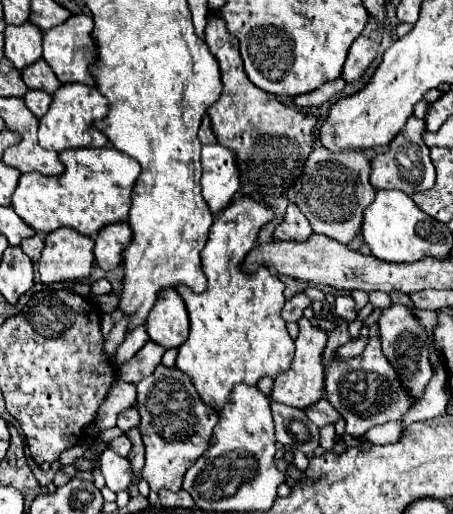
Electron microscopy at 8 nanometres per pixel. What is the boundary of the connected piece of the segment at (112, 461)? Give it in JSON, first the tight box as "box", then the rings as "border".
{"box":[100,448,134,492],"border":[[[110,448],[104,450],[102,456],[100,456],[100,470],[102,470],[104,478],[106,478],[106,486],[112,492],[120,492],[120,490],[128,492],[134,474],[132,474],[130,462],[124,456],[116,454]]]}

